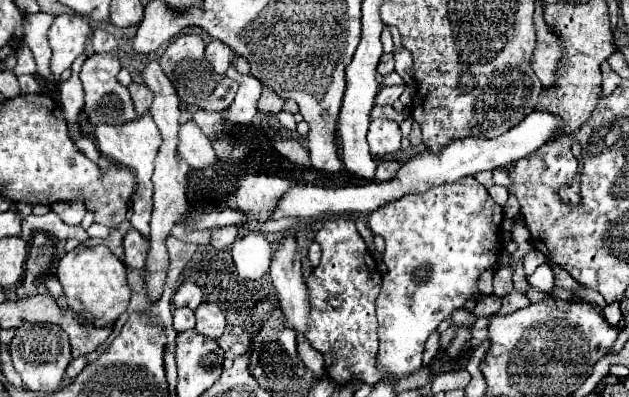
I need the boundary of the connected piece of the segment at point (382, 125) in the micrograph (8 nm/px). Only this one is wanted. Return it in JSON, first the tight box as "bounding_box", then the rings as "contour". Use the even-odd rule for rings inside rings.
{"bounding_box":[368,119,400,157],"contour":[[[374,119],[368,129],[368,143],[370,143],[370,153],[380,157],[388,153],[396,153],[400,149],[400,127],[394,121],[388,119]]]}

